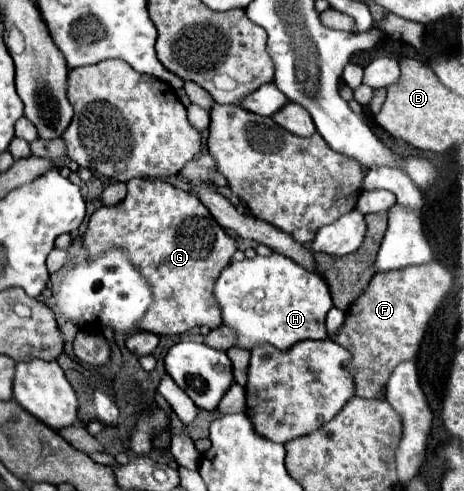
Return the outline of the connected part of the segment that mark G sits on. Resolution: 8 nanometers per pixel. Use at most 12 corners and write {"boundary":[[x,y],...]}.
{"boundary":[[134,178],[90,216],[90,256],[150,280],[140,330],[222,324],[238,244],[194,194]]}

